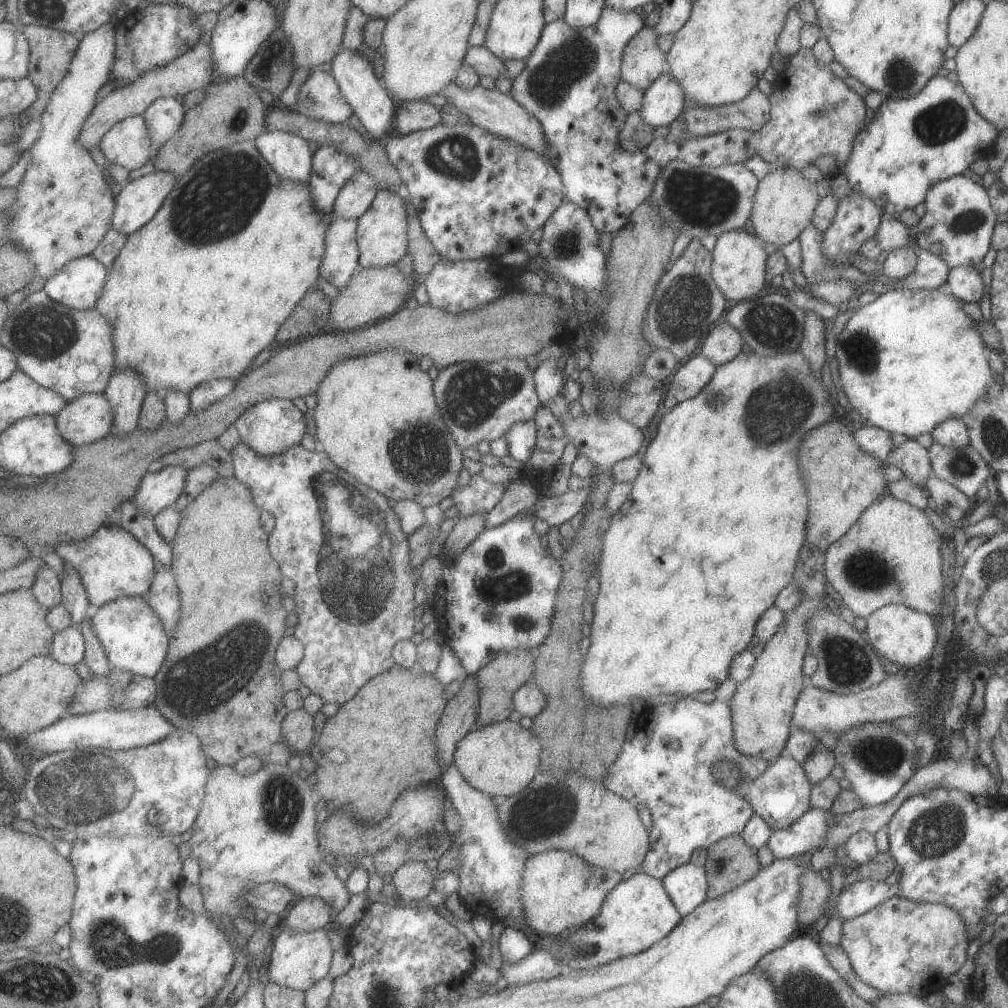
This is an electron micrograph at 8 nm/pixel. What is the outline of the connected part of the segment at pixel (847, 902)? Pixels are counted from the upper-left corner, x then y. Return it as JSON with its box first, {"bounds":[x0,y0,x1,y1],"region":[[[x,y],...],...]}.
{"bounds":[836,879,898,920],"region":[[[876,879],[862,880],[844,888],[836,898],[836,905],[842,920],[849,920],[869,912],[898,892],[898,884],[888,886],[886,882]]]}

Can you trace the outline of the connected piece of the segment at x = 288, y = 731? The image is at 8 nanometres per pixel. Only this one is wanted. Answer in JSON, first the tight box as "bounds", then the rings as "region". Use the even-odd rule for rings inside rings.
{"bounds":[285,708,316,752],"region":[[[306,708],[290,712],[285,721],[285,738],[295,752],[309,752],[316,738],[316,716]]]}

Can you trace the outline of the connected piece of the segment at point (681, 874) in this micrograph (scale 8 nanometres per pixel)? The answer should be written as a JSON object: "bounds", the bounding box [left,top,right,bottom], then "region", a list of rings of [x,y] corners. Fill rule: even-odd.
{"bounds":[662,861,709,917],"region":[[[691,861],[672,870],[662,883],[682,917],[693,912],[708,899],[709,885],[705,868]]]}

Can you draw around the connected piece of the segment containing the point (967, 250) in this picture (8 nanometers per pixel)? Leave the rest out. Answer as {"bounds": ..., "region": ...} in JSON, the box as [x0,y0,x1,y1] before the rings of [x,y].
{"bounds":[914,174,998,269],"region":[[[959,174],[934,184],[925,203],[926,213],[914,229],[917,244],[942,242],[946,252],[944,260],[950,269],[960,265],[976,268],[992,246],[992,234],[998,218],[991,206],[987,188]]]}

